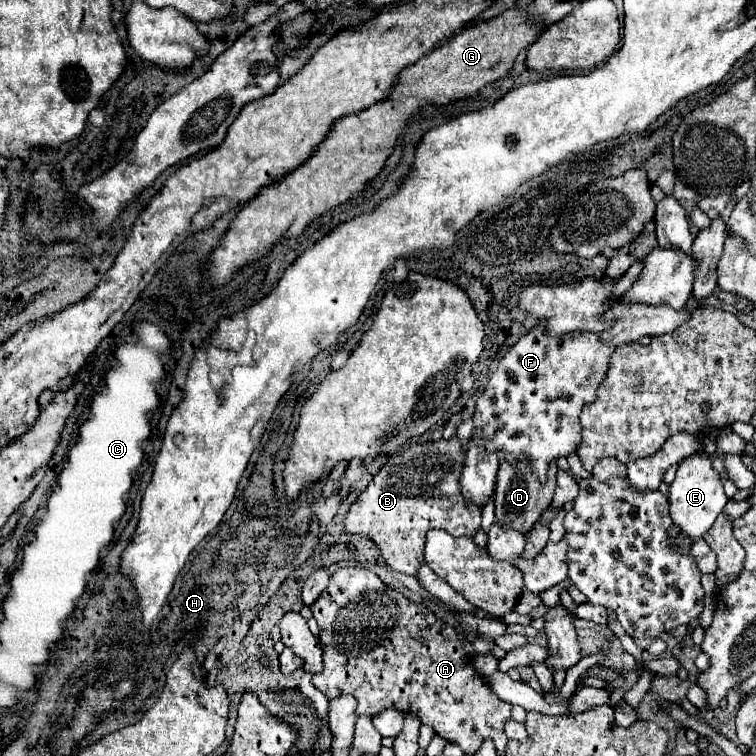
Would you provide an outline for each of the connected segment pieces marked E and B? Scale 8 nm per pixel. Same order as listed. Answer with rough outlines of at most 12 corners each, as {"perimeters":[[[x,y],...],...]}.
{"perimeters":[[[694,453],[670,485],[672,521],[700,539],[728,501],[712,457]],[[454,435],[386,461],[346,515],[416,575],[430,529],[474,537]]]}

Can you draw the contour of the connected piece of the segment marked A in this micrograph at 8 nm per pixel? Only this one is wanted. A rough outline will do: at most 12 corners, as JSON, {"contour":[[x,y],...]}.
{"contour":[[366,569],[310,607],[328,699],[504,755],[510,705],[464,635]]}

